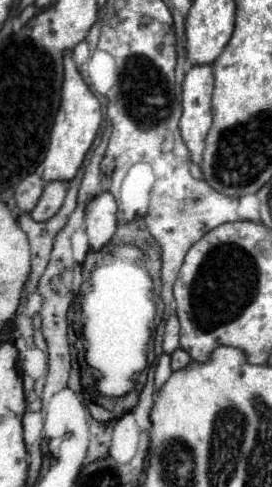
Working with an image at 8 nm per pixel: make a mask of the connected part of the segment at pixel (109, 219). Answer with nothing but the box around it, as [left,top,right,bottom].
[85,193,117,251]

